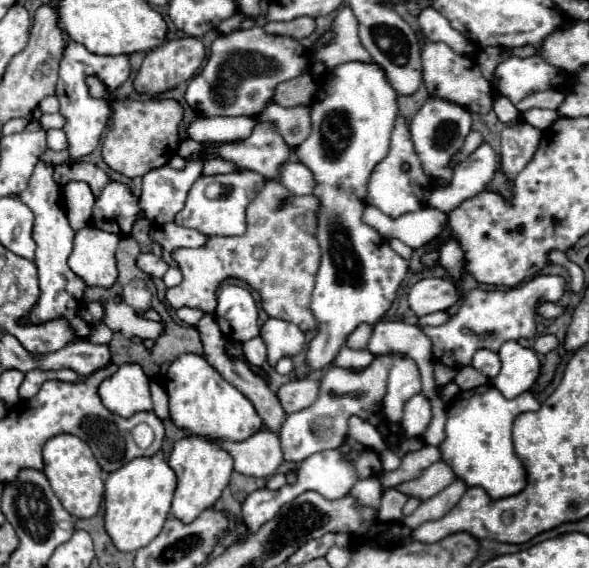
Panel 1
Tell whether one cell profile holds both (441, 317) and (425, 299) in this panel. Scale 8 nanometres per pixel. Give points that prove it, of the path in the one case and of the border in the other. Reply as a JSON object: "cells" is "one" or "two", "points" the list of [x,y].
{"cells":"two","points":[[417,319],[419,319],[420,317],[424,317],[424,315],[430,315],[430,313],[437,313],[438,311],[447,311]]}

